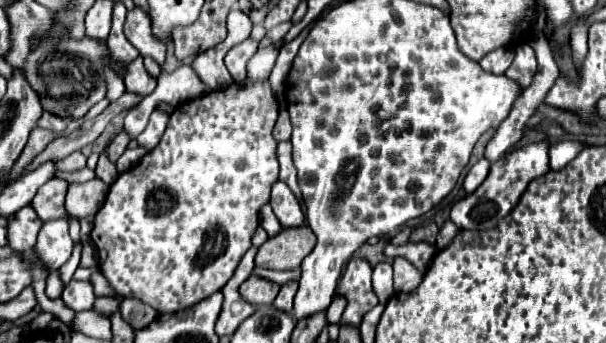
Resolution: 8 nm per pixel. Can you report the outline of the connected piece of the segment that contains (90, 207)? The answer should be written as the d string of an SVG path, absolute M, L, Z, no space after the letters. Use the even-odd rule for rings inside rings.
M93 178L85 184L69 184L65 194L65 210L73 218L89 218L101 208L101 202L105 202L107 184L99 178Z

